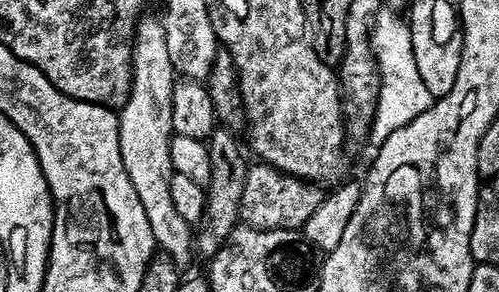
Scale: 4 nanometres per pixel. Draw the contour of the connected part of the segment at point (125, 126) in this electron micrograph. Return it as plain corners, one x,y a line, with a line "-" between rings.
142,16
137,22
133,43
133,80
129,97
120,106
119,149
123,167
147,211
154,244
159,246
174,262
184,265
193,256
195,235
192,224
177,213
172,202
169,180
172,164
169,143
173,120
171,119
171,95
175,72
167,55
167,42
162,22
155,16

